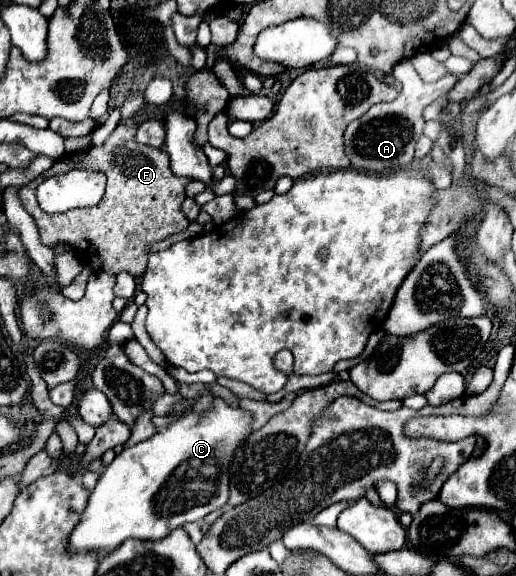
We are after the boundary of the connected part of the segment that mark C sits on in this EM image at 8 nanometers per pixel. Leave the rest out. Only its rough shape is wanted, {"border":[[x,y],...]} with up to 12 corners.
{"border":[[214,397],[100,475],[74,551],[228,503],[252,415]]}

